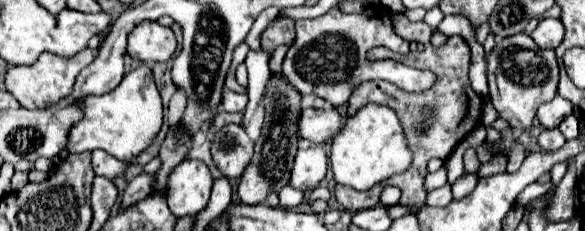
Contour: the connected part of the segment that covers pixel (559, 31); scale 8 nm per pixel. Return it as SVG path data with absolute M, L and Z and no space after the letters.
M559 18L539 20L537 28L531 34L531 38L537 42L539 48L557 48L563 42L563 36L565 36L565 28Z

